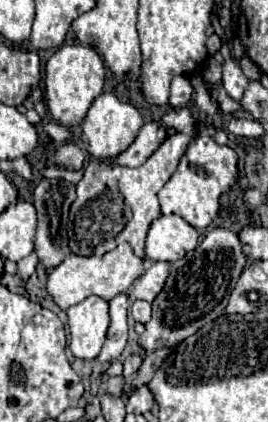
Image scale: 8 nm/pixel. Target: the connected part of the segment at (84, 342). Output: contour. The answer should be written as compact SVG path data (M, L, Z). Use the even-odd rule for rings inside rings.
M88 296L84 302L68 308L68 326L70 326L70 350L76 358L92 360L100 354L100 348L106 340L110 316L108 302L98 296Z

